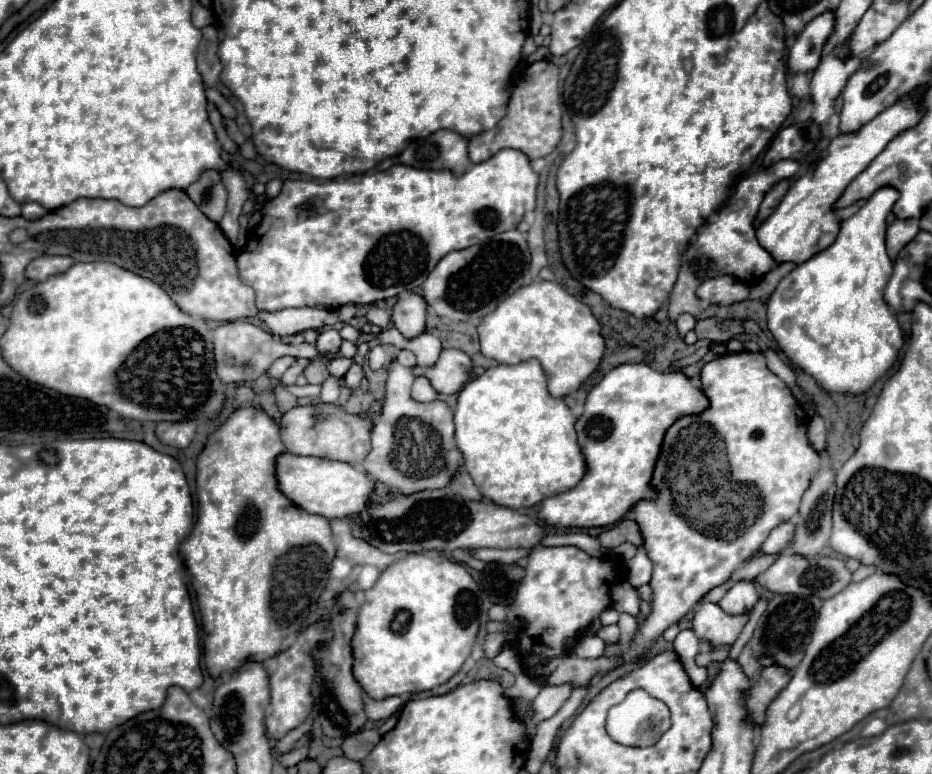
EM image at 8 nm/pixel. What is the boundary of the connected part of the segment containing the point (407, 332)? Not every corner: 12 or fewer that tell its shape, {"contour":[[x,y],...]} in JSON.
{"contour":[[407,292],[391,322],[407,340],[425,332],[427,302]]}

